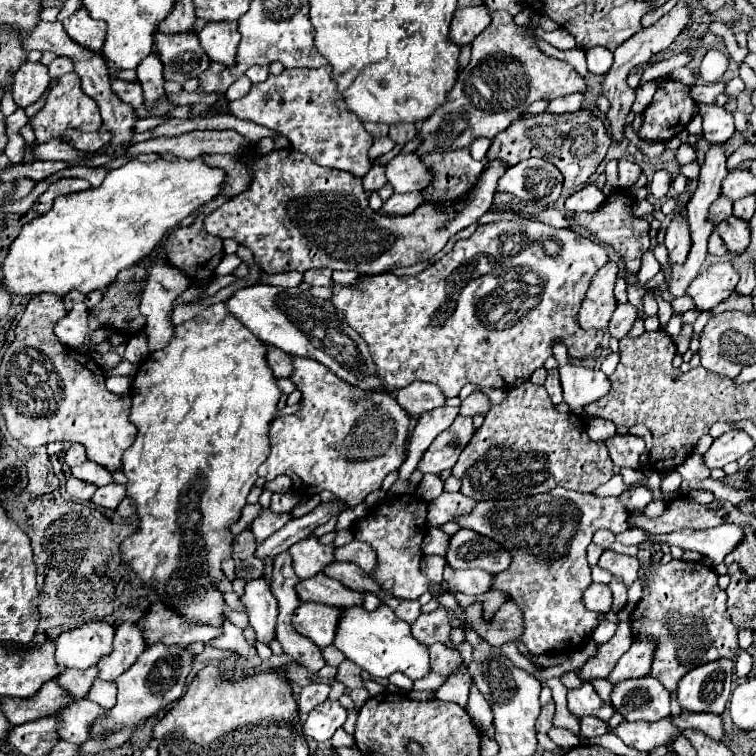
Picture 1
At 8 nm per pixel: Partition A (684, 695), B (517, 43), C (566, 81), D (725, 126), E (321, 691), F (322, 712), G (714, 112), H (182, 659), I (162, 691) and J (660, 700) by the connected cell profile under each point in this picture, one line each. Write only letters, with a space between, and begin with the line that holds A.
A
B C
D G
E
F
H I
J

